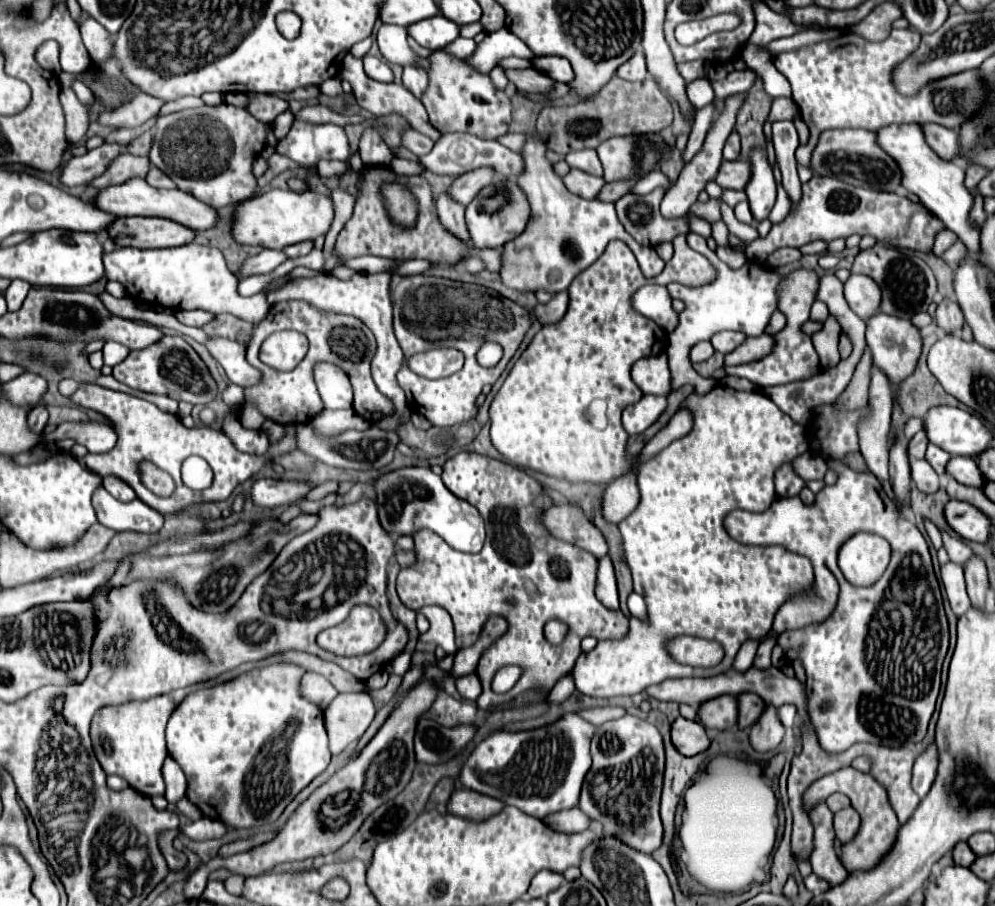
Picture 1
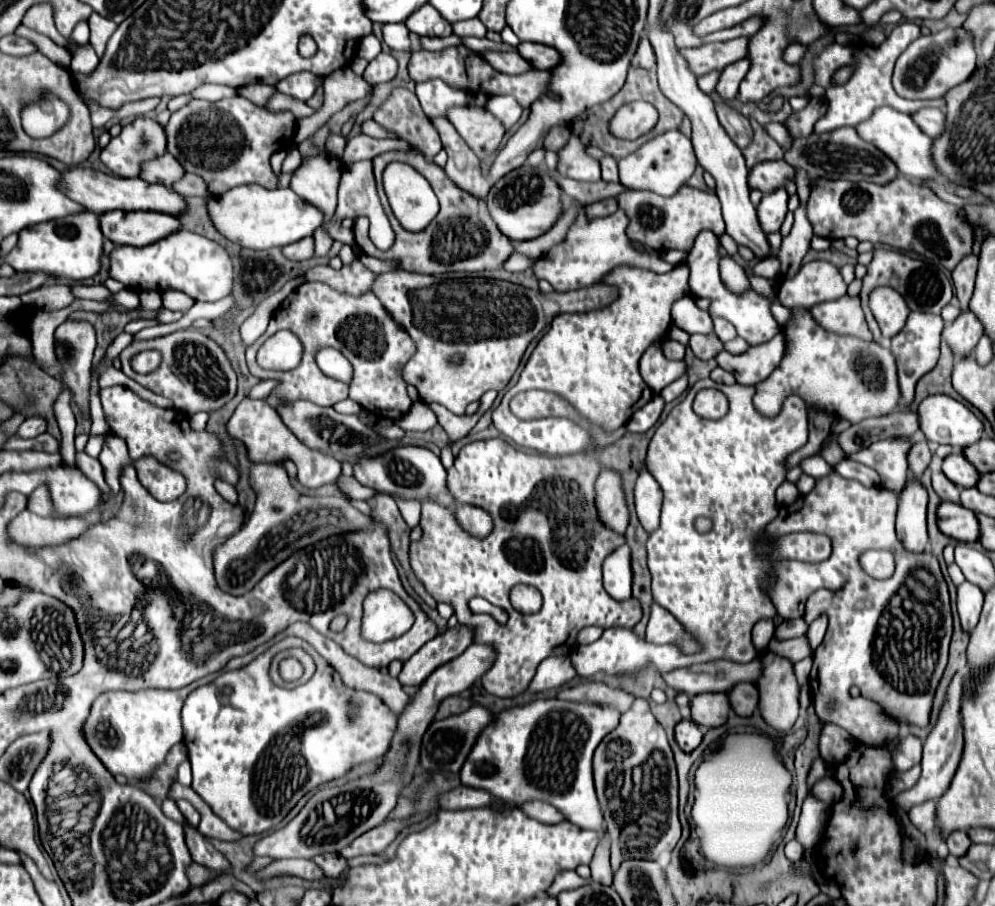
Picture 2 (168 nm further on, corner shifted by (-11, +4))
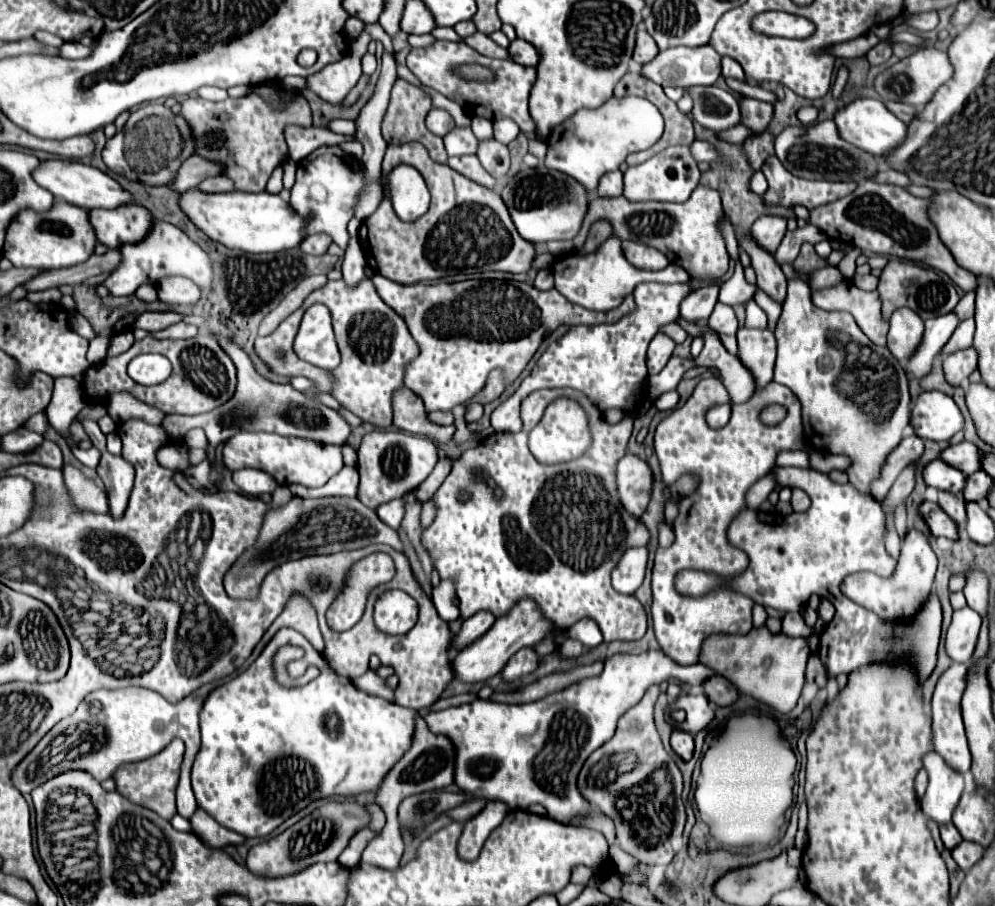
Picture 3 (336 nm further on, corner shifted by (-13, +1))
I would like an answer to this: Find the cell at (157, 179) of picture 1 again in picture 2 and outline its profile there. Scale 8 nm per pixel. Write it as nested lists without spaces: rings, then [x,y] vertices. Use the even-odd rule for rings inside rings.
[[[185,174],[181,180],[173,184],[173,190],[177,190],[181,196],[205,196],[207,184],[195,174]]]

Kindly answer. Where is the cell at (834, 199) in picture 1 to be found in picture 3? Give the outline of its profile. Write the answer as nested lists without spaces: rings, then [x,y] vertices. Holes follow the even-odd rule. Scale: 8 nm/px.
[[[863,181],[847,197],[813,209],[809,223],[819,227],[829,239],[855,245],[863,253],[891,255],[899,259],[925,263],[937,271],[947,273],[965,293],[975,291],[977,279],[963,267],[959,267],[949,249],[941,243],[935,225],[927,217],[927,207],[929,207],[927,199],[913,197],[903,187]]]

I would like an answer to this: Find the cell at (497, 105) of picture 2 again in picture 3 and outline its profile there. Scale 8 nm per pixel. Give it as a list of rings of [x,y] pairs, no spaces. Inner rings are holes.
[[[501,119],[501,121],[495,121],[493,123],[493,129],[495,129],[495,139],[501,141],[501,143],[511,143],[517,135],[519,135],[519,127],[517,123],[513,123],[511,119]]]

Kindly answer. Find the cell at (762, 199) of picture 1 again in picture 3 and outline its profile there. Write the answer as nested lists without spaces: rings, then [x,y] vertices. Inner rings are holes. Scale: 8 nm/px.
[[[759,217],[753,227],[751,227],[751,237],[755,237],[755,241],[759,241],[759,245],[763,245],[769,253],[775,253],[783,235],[787,229],[787,221],[783,217]]]

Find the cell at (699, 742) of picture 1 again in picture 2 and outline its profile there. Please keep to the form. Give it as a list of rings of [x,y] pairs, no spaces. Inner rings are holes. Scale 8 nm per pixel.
[[[681,720],[675,726],[675,738],[683,752],[693,752],[701,744],[703,732],[699,730],[699,726],[693,720]]]

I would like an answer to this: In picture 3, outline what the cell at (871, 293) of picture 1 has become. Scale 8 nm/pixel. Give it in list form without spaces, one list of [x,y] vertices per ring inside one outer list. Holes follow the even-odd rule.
[[[897,309],[889,323],[891,327],[887,333],[887,349],[891,349],[893,357],[903,363],[919,347],[925,323],[917,313],[911,313],[911,309]]]

